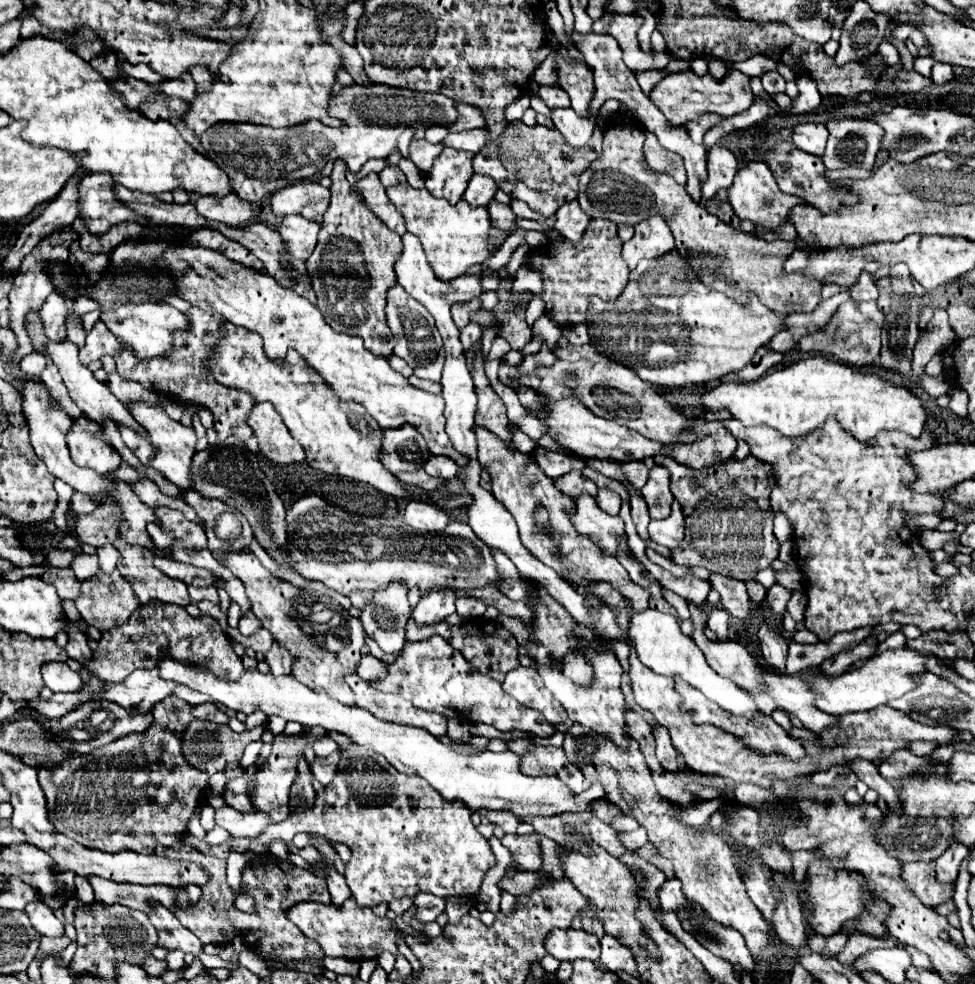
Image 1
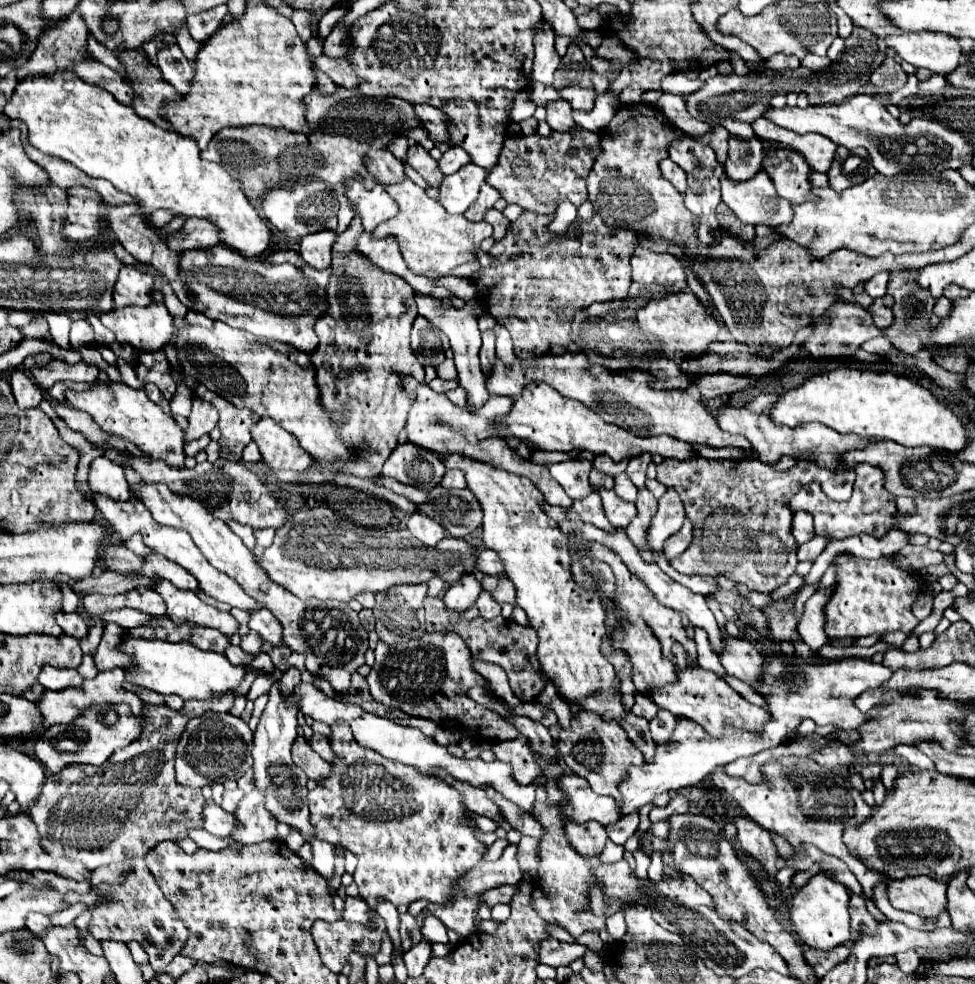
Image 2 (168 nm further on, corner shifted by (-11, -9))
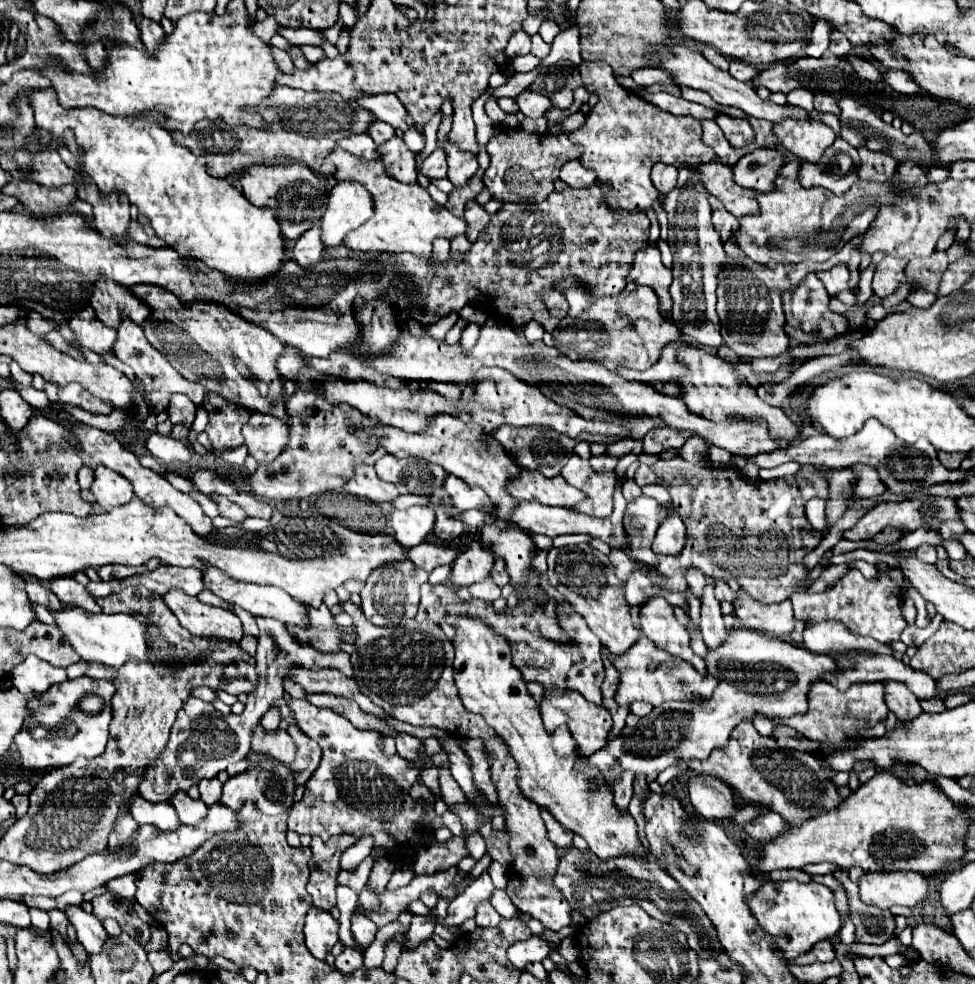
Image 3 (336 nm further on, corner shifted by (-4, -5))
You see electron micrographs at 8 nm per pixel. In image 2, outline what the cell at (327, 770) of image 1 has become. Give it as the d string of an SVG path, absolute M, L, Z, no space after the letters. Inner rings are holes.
M297 737L293 743L293 761L297 767L301 767L309 779L325 779L331 773L331 765L323 761L305 741L305 737Z

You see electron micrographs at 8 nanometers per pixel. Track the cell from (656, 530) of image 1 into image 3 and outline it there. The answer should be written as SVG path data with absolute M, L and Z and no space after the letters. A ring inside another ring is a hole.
M672 513L658 529L656 539L654 539L654 553L664 553L664 555L678 555L684 547L686 541L686 527L680 519L678 513Z

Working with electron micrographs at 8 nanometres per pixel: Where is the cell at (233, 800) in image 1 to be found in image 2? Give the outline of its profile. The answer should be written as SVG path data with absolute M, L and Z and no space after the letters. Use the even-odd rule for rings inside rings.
M235 789L235 791L225 791L225 793L223 793L221 807L223 807L225 811L233 813L233 811L235 811L235 805L237 805L237 801L239 801L241 797L243 797L243 791L241 791L241 789Z

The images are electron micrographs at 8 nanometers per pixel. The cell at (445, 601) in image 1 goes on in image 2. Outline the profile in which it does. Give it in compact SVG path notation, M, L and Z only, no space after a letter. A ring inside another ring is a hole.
M465 573L459 581L455 581L443 595L443 601L449 609L463 613L465 609L469 609L475 599L481 595L483 587L481 581L473 575L473 573Z

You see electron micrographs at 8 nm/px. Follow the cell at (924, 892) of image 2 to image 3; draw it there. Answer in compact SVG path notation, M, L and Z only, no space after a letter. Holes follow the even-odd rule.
M914 871L866 873L858 887L860 899L866 905L876 905L880 909L890 909L894 905L914 909L928 897L928 879Z

